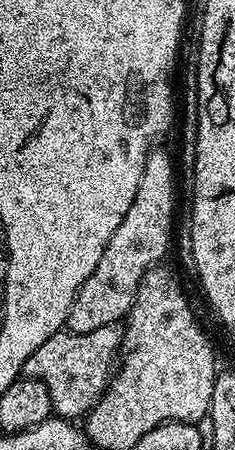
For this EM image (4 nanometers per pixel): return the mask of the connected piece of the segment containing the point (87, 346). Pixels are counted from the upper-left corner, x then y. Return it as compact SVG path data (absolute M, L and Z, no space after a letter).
M116 325L98 327L98 331L85 333L61 331L50 335L50 339L46 339L46 343L42 343L30 359L26 359L23 376L46 383L55 416L80 419L95 407L101 395L108 390L121 349L122 333Z

